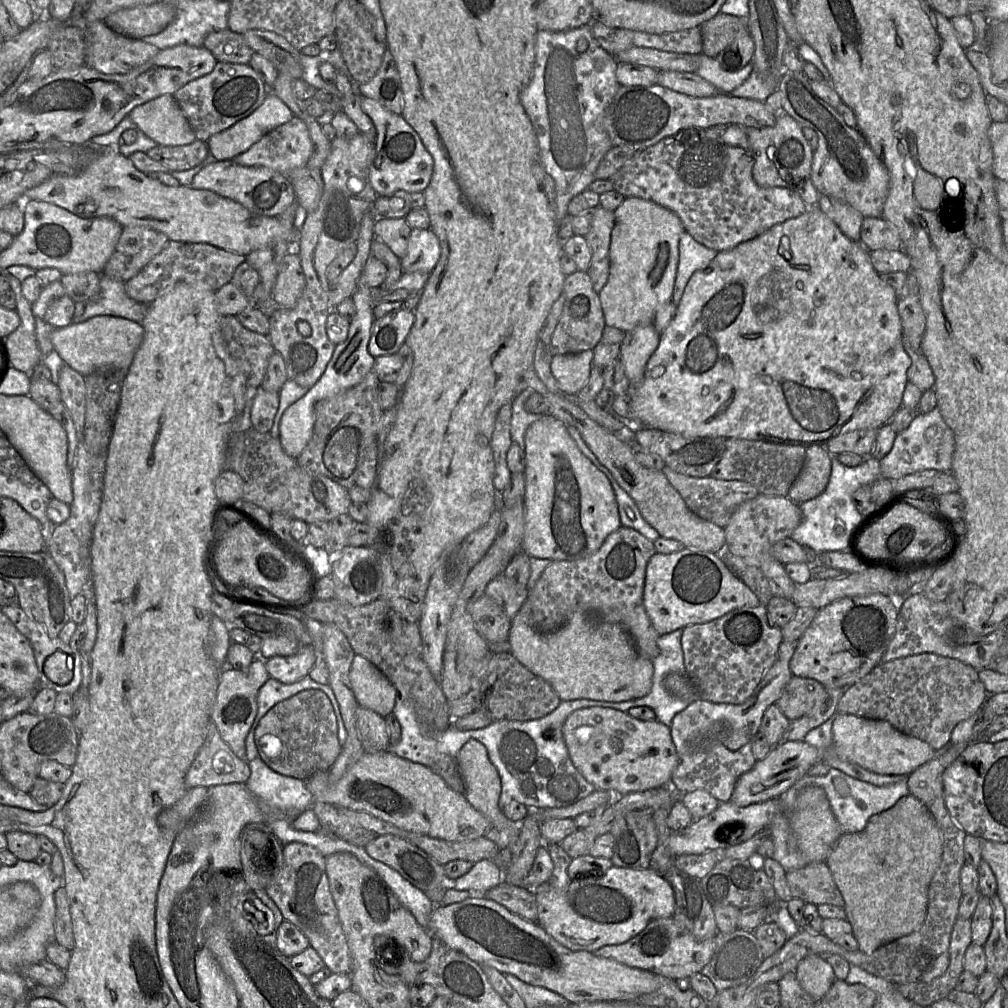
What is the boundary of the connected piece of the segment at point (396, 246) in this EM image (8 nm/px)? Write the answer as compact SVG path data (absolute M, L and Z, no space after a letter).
M377 218L374 224L375 238L385 243L399 259L407 254L411 230L405 218Z

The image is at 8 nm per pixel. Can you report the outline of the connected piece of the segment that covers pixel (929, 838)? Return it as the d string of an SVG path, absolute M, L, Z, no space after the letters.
M912 795L901 797L888 810L871 816L868 820L867 825L862 831L854 833L842 833L842 835L833 845L825 863L829 867L833 879L844 898L844 910L846 913L846 919L852 926L852 934L858 941L858 947L860 951L865 954L871 954L882 945L897 940L908 934L911 934L922 926L927 913L929 885L935 871L940 864L942 850L942 836L933 816L931 815L927 807L920 800Z

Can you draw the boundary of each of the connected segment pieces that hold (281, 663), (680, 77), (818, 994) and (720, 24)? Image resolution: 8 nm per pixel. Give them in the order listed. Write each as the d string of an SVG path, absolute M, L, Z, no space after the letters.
M313 645L300 646L291 656L274 656L265 660L270 678L285 684L295 683L307 676L309 671L320 661L320 656Z
M659 71L658 84L692 97L710 97L718 92L696 72Z
M819 955L803 958L798 963L795 973L802 988L814 1000L821 1000L836 980L832 966Z
M719 13L701 26L703 38L702 52L709 57L717 56L739 34L747 29L747 19Z

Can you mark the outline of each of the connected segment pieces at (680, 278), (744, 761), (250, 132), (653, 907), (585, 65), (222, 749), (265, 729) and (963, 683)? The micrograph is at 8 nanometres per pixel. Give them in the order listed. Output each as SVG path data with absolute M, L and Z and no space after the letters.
M684 232L679 240L679 262L675 277L672 302L678 306L683 291L692 274L705 268L718 254L717 251L698 243L687 232Z
M781 641L775 662L743 703L713 703L698 698L675 714L670 730L678 764L670 785L678 794L705 790L720 803L730 802L737 780L756 763L752 752L753 737L759 730L765 710L776 704L792 676L789 663L795 648L795 642Z
M269 92L253 113L206 141L209 153L218 161L233 160L294 116L287 104L273 92Z
M612 866L602 876L571 880L563 889L555 889L548 882L531 888L537 903L537 923L556 941L573 951L594 952L606 945L625 943L650 921L672 917L675 911L673 888L650 867L630 869Z
M584 25L579 28L575 28L568 31L555 32L549 30L538 30L536 35L536 44L535 44L535 62L532 72L532 77L528 85L523 89L520 94L520 101L525 109L526 114L531 120L538 151L541 163L543 165L546 173L552 177L555 182L556 189L556 221L557 226L558 222L564 218L567 214L567 208L569 202L577 195L580 195L582 192L587 190L590 184L595 180L595 173L598 168L598 165L607 151L609 151L613 146L609 139L608 134L603 128L603 118L605 114L605 109L610 101L613 99L614 95L620 89L620 84L616 78L616 70L618 68L619 62L615 59L614 56L607 53L603 50L596 39L593 36L592 29L590 25Z
M209 723L206 739L185 776L187 789L246 783L250 768L221 738L216 725Z
M309 689L274 705L260 720L255 732L259 757L275 772L307 780L313 774L328 770L342 751L342 732L329 697L319 689Z
M921 653L880 663L874 667L865 677L846 688L838 701L837 713L885 720L898 731L925 741L936 751L950 742L954 727L975 714L988 697L976 668L935 653Z

